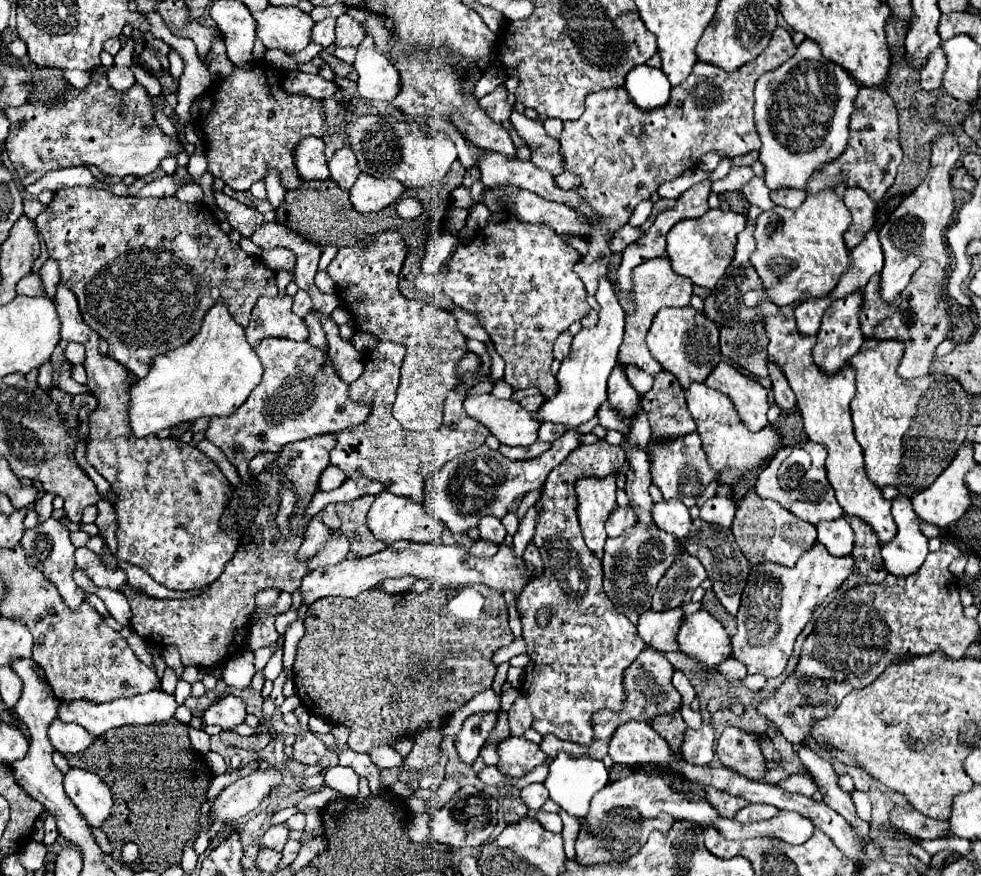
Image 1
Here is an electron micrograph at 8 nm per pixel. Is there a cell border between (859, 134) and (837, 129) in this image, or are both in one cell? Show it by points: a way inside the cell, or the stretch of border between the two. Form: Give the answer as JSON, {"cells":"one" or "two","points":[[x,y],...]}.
{"cells":"two","points":[[810,177],[816,169],[819,169],[827,162],[837,159],[846,150],[849,139],[849,124],[853,113],[853,102],[860,90],[860,86]]}

